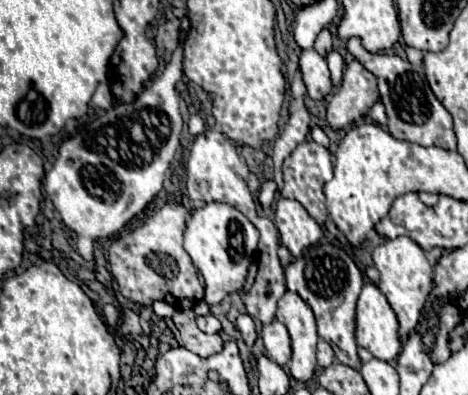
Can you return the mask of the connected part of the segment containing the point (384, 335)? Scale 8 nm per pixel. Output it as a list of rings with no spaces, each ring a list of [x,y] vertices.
[[[368,282],[362,288],[356,308],[356,340],[378,360],[396,360],[402,344],[398,336],[398,318],[386,296]]]

